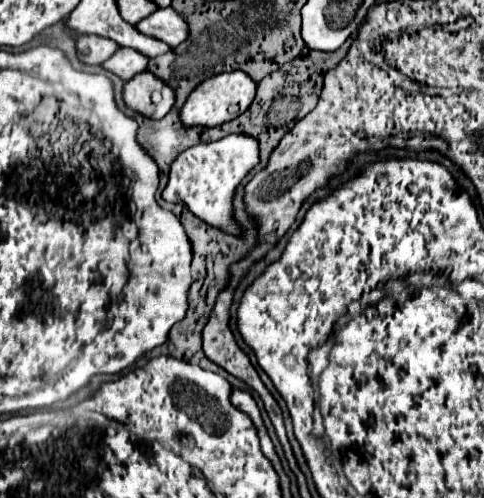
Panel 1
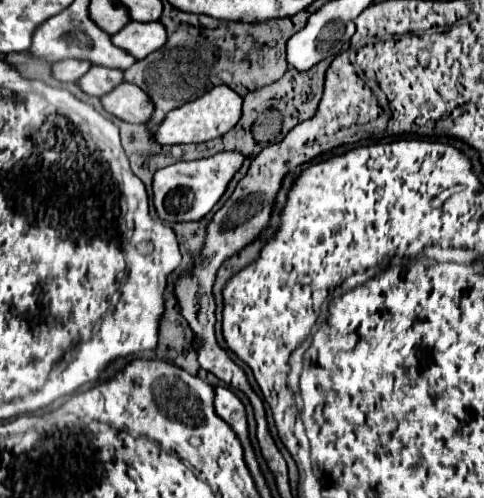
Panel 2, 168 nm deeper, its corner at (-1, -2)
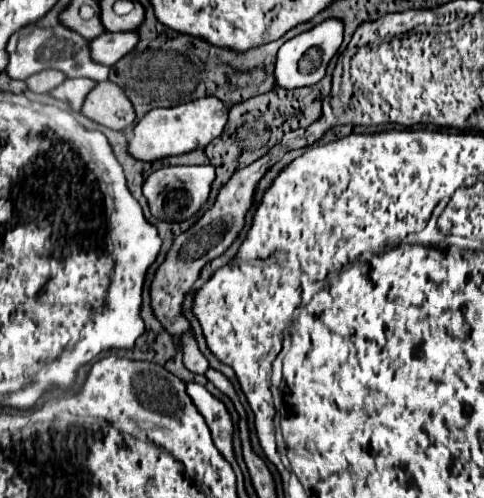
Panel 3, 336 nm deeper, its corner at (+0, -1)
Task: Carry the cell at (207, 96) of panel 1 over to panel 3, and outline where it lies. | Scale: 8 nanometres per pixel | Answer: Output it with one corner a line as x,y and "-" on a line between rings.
205,97
199,101
189,101
169,109
151,109
135,127
133,137
127,141
127,151
137,161
157,161
171,155
189,153
193,149
209,145
221,135
227,123
227,107
215,97

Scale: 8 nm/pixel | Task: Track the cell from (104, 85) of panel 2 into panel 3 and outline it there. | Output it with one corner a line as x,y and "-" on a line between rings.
65,79
59,87
55,87
51,91
51,95
55,99
61,99
61,101
67,101
71,111
79,111
87,93
95,87
95,81
87,81
87,79

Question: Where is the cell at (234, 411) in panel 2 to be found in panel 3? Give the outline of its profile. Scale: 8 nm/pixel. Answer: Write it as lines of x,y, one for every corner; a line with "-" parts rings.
193,381
187,383
187,395
191,397
197,411
205,417
213,443
219,449
219,453
229,463
233,463
233,447
231,447
233,423
231,423
231,415
227,413
225,405
219,399
215,399
205,387
201,387
199,383
193,383

